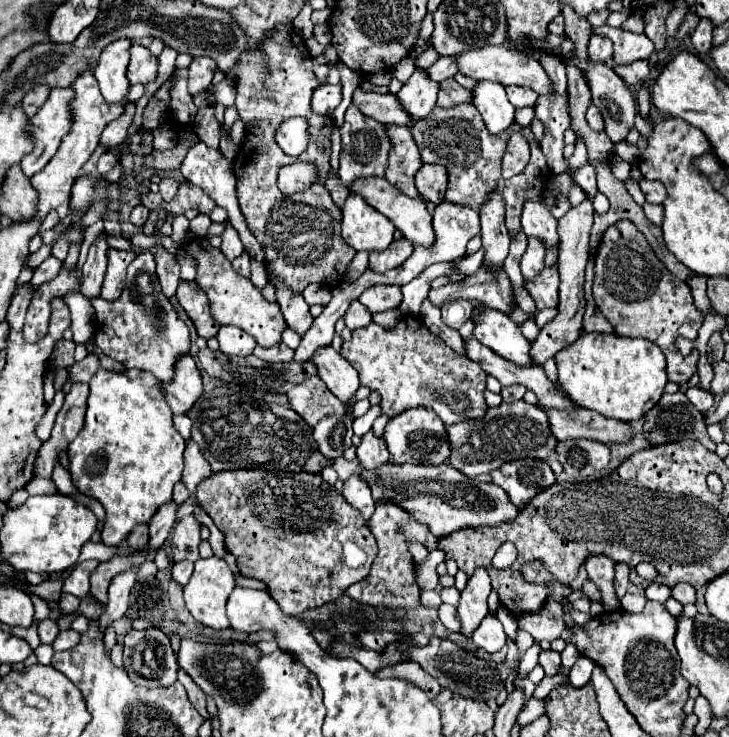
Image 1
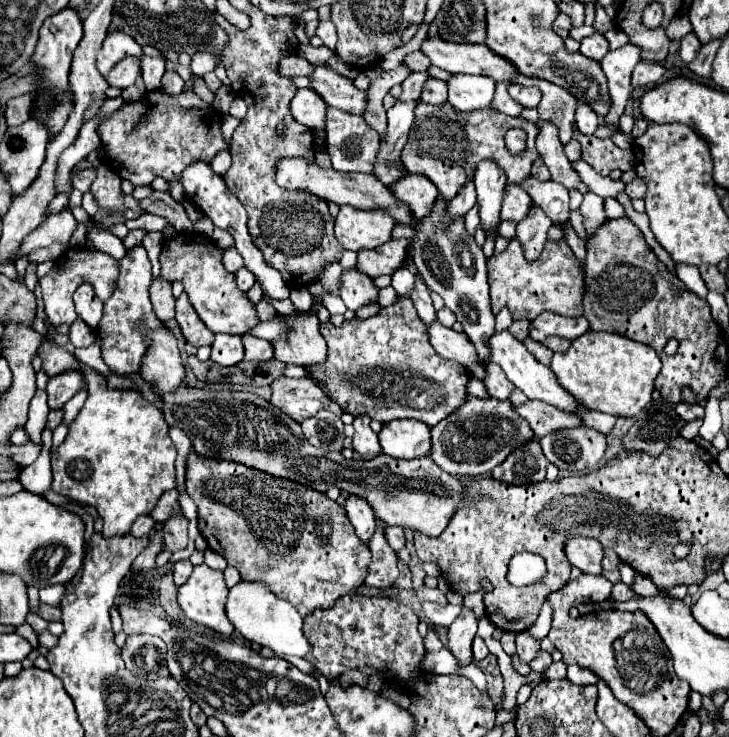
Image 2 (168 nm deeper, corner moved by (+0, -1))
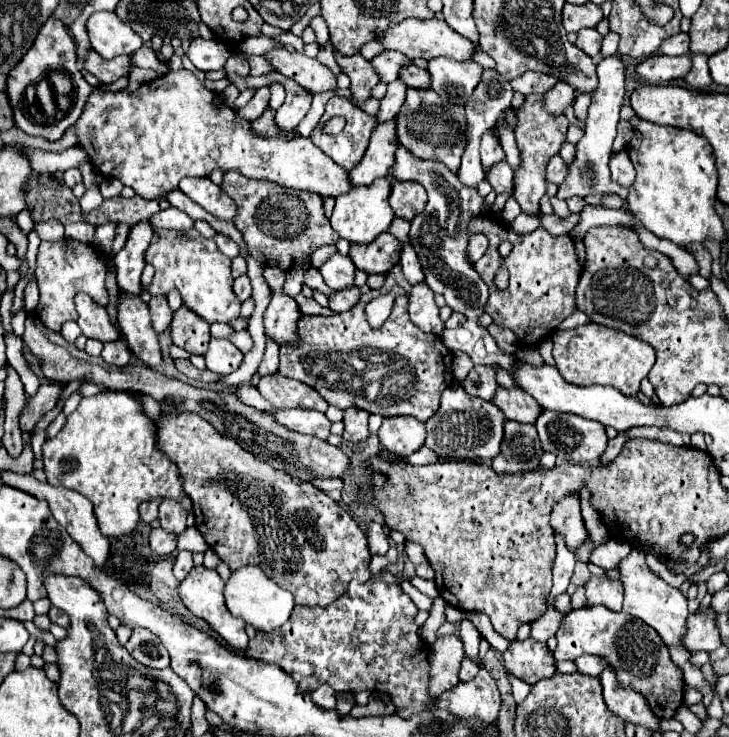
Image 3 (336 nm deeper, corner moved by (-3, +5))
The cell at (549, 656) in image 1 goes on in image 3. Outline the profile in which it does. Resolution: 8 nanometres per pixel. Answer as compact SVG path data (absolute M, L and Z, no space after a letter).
M531 637L525 641L511 641L507 651L503 651L503 667L507 675L513 675L529 685L535 685L537 681L549 679L557 673L549 647Z

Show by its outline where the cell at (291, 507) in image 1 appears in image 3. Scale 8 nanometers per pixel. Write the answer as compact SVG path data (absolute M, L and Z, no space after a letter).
M163 413L155 425L157 449L177 465L183 489L187 487L185 493L193 501L197 529L231 571L243 565L257 565L267 577L271 577L271 581L291 591L297 605L307 607L323 607L333 603L353 579L359 583L371 579L371 553L363 529L341 505L309 481L301 481L285 471L273 469L263 461L257 461L257 457L247 453L239 443L219 435L213 425L199 419L195 413Z

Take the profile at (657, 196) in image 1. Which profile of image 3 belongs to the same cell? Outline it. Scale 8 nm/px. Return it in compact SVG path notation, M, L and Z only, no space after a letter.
M621 149L619 153L611 155L609 169L611 169L613 181L617 181L623 187L631 187L631 181L635 179L635 169L633 169L633 165L631 165L629 155L627 155L625 149Z

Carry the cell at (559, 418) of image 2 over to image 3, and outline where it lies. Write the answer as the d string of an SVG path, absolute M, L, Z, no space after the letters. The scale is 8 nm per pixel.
M497 387L491 403L503 411L505 419L517 423L533 423L535 417L539 417L539 409L541 409L541 405L527 391L519 387L511 387L511 389Z

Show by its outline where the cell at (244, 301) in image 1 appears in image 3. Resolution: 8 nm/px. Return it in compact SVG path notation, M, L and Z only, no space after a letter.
M155 229L151 245L145 251L145 261L155 267L151 285L143 287L151 295L167 295L171 289L177 289L181 293L183 305L207 323L227 323L239 317L241 303L231 289L231 259L217 249L213 239L205 239L195 229L187 233L173 229Z

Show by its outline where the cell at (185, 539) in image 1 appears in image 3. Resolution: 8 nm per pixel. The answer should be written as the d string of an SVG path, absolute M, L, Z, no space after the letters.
M163 499L163 503L159 505L159 521L161 521L161 527L167 529L167 531L173 531L173 533L183 533L185 531L185 519L187 519L187 511L181 507L179 501L173 501L173 499Z

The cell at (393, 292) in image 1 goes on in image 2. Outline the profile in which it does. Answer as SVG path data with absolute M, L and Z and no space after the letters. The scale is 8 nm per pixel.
M356 269L346 271L342 275L340 297L344 305L352 311L358 311L370 303L378 303L378 291L380 287L374 285L374 279L370 279L368 275L362 275Z

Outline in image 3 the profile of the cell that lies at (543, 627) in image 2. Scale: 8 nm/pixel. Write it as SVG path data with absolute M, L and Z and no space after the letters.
M555 533L555 543L557 543L557 557L555 557L555 563L553 563L553 587L551 587L547 607L553 607L555 595L567 591L567 585L569 585L569 579L571 579L573 567L575 567L575 557L565 547L565 539L563 539L561 533Z

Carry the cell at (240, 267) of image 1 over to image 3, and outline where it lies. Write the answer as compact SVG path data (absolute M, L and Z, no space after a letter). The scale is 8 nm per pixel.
M247 275L237 277L235 283L233 283L233 291L235 291L235 295L237 295L239 301L249 299L249 297L251 297L251 283L249 283L249 277L247 277Z

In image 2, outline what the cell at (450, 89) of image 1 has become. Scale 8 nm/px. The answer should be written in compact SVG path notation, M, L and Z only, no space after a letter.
M428 79L420 95L420 101L430 105L444 105L448 101L448 85L440 79Z

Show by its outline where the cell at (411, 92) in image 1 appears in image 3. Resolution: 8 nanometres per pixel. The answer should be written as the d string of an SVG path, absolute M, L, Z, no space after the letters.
M395 123L379 125L369 141L363 159L349 171L349 181L353 185L371 185L379 177L387 177L391 161L395 161Z

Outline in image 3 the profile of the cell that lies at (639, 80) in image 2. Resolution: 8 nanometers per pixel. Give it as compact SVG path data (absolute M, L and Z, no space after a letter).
M653 55L641 61L635 71L647 83L667 83L673 79L683 79L691 69L691 55L667 57L667 55Z

